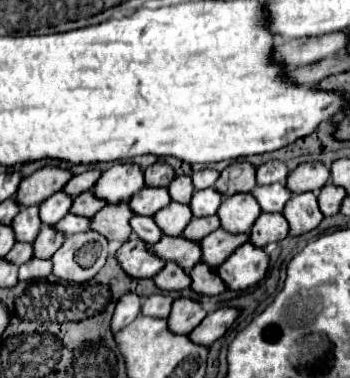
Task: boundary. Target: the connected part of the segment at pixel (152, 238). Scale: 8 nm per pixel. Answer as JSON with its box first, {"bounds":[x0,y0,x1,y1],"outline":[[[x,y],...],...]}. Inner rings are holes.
{"bounds":[129,216,163,246],"outline":[[[131,216],[131,222],[129,224],[131,224],[133,232],[139,236],[139,240],[147,242],[147,246],[153,246],[163,236],[161,230],[157,228],[157,224],[153,222],[153,218],[147,218],[147,216]]]}

